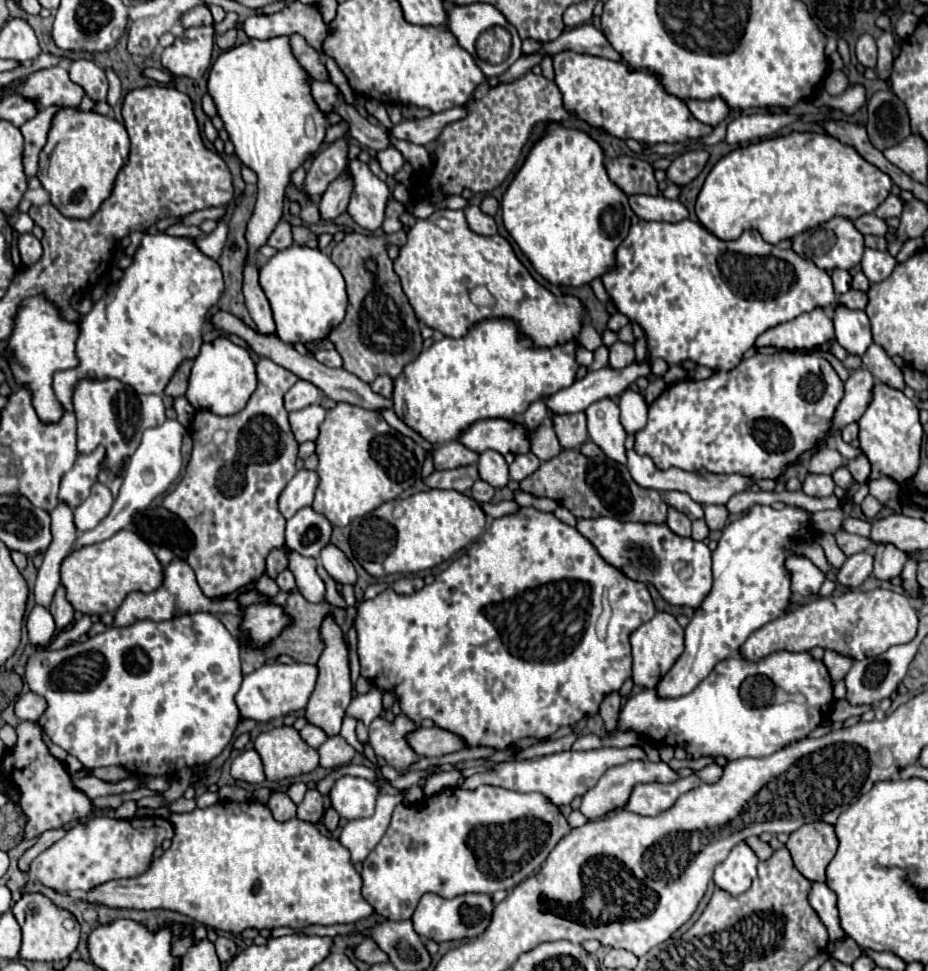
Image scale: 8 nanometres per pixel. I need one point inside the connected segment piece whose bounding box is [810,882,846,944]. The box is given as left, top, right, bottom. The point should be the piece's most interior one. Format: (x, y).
(822, 899)

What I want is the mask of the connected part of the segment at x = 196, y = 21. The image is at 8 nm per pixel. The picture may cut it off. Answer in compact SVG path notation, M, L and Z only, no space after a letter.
M202 4L202 6L196 6L194 10L186 12L180 22L182 22L184 28L192 28L192 26L206 26L206 24L212 24L214 20L212 20L210 8L208 8L206 4Z

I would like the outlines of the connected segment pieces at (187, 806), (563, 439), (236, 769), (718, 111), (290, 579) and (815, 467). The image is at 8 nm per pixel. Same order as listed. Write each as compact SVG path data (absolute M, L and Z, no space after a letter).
M180 798L176 802L170 804L170 810L172 812L178 812L178 814L184 814L184 812L192 812L196 808L196 800L186 800L186 798Z
M574 412L574 414L554 414L554 430L556 436L566 450L578 450L588 440L588 428L586 428L586 414Z
M254 748L244 750L240 756L232 762L232 776L236 780L244 780L248 784L262 784L266 780L262 760Z
M714 96L710 100L692 100L692 98L688 98L686 106L700 122L710 124L710 126L718 126L730 112L730 106L720 96Z
M286 568L286 570L282 570L278 576L276 576L276 582L278 582L278 586L282 588L282 590L292 590L294 586L296 586L296 580L294 580L294 574Z
M822 448L820 452L816 452L810 458L808 470L810 470L810 474L832 474L840 464L842 464L842 456L838 450Z

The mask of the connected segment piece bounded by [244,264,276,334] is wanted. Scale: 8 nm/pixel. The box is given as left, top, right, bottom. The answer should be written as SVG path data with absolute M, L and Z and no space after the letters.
M246 264L244 266L244 298L246 298L246 308L256 322L256 328L260 332L276 332L274 320L272 320L272 308L268 304L268 298L264 290L260 288L258 282L258 266Z

